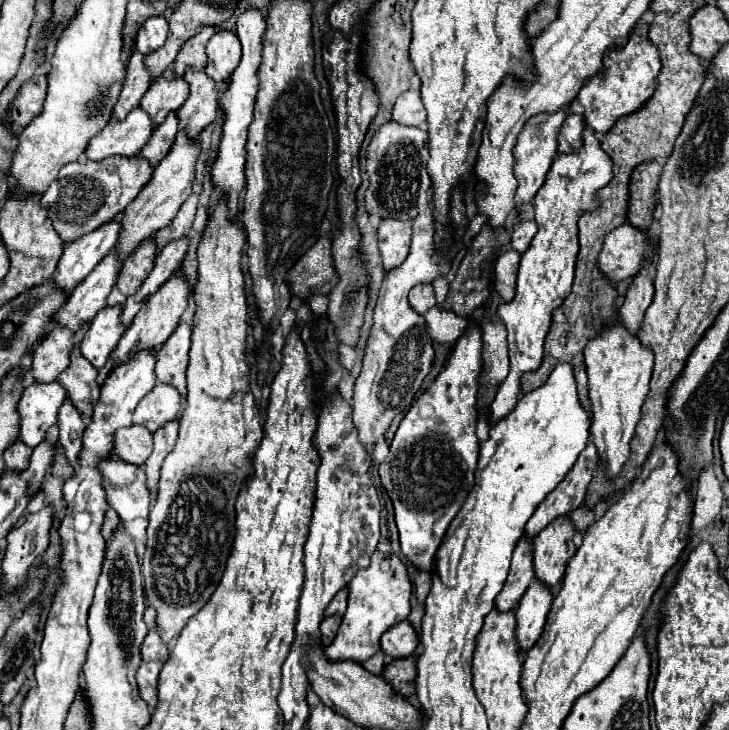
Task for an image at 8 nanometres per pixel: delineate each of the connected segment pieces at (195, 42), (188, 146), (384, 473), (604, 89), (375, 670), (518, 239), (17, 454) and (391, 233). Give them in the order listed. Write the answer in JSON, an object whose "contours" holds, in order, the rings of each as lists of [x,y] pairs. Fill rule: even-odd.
{"contours":[[[[201,28],[201,32],[197,36],[189,38],[183,44],[183,48],[177,54],[175,68],[173,68],[175,78],[181,78],[187,68],[191,68],[191,70],[203,70],[205,68],[205,64],[207,64],[205,44],[213,34],[215,34],[215,28]]],[[[183,132],[177,134],[177,140],[171,148],[171,152],[161,160],[161,164],[153,170],[151,180],[147,182],[147,188],[143,188],[137,198],[121,212],[121,232],[119,240],[115,244],[115,250],[119,254],[119,260],[123,262],[145,238],[153,236],[157,230],[169,226],[173,218],[177,216],[181,204],[189,198],[191,194],[191,184],[195,180],[195,162],[199,158],[201,148],[197,142],[189,142]]],[[[473,322],[465,334],[455,344],[445,370],[435,378],[435,382],[413,402],[411,410],[401,420],[395,438],[389,446],[389,456],[379,466],[381,482],[395,506],[395,522],[399,528],[401,552],[407,560],[413,562],[415,568],[433,568],[435,552],[445,536],[445,530],[453,516],[461,510],[467,494],[473,488],[477,458],[479,458],[479,442],[475,436],[477,426],[477,388],[479,388],[479,374],[481,374],[481,332],[479,326]]],[[[631,32],[623,50],[607,52],[603,64],[603,76],[595,76],[595,80],[591,80],[591,84],[587,84],[583,92],[579,92],[579,102],[585,106],[585,122],[595,132],[605,134],[611,130],[611,124],[615,124],[615,120],[637,112],[653,96],[657,88],[657,76],[661,72],[661,58],[651,40]]],[[[379,650],[379,652],[375,652],[375,656],[371,656],[369,660],[365,660],[361,666],[365,668],[365,670],[369,670],[371,674],[381,674],[383,672],[383,664],[385,664],[385,654]]],[[[519,222],[519,224],[515,226],[515,230],[511,232],[511,246],[513,246],[519,254],[523,254],[523,252],[529,248],[535,232],[537,232],[537,224],[535,224],[535,222]]],[[[19,440],[5,452],[5,468],[13,470],[13,472],[23,472],[29,468],[29,456],[31,456],[33,448],[23,448],[23,444],[19,444]]],[[[385,218],[379,224],[379,250],[383,256],[383,266],[389,272],[397,268],[409,252],[411,244],[411,222],[397,218]]]]}

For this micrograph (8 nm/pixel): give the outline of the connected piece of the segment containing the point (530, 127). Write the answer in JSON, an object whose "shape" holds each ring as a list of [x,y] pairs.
{"shape":[[[569,106],[565,108],[565,112],[557,112],[555,116],[535,116],[531,118],[523,132],[519,134],[517,138],[517,144],[515,144],[515,158],[517,158],[517,164],[515,164],[515,176],[519,180],[519,188],[515,192],[515,196],[527,204],[533,200],[533,196],[537,194],[537,190],[543,186],[545,182],[545,176],[553,164],[553,158],[557,156],[557,148],[555,148],[555,132],[559,132],[559,124],[563,124],[563,116],[567,116],[569,112]]]}

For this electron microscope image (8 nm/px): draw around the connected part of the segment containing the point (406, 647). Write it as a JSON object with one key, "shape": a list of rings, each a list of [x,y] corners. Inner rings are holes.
{"shape":[[[407,620],[395,624],[395,628],[389,628],[381,636],[381,650],[389,658],[407,658],[407,656],[413,656],[417,644],[419,644],[417,632],[413,630],[413,626]]]}

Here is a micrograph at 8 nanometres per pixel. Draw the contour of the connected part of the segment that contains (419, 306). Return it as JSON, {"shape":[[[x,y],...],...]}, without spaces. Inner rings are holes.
{"shape":[[[419,284],[415,286],[411,292],[409,292],[409,304],[415,312],[419,314],[425,314],[429,308],[433,308],[437,302],[435,302],[435,292],[433,292],[433,286],[431,284]]]}

